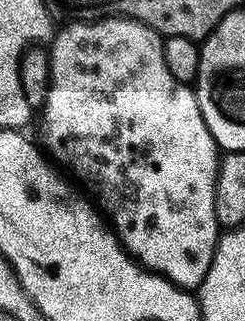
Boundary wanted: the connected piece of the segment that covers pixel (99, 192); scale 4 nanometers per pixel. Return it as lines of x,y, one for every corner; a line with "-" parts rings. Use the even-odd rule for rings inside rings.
107,16
96,21
74,20
69,24
73,25
67,26
62,33
60,30
52,38
51,48
48,50
49,89
46,91
45,104
39,113
41,133
45,136
44,148
58,166
66,170
69,168
79,180
89,184
88,192
92,200
99,206
100,212
107,218
108,224
129,254
136,257
146,269
151,269
167,280
174,281
183,289
192,290
200,286
201,280
207,275
217,250
219,226
215,207
215,187
217,169
221,166
217,144
203,119
203,111
199,111
196,92
188,84
177,81
175,75
171,75
171,71
167,71
167,59
163,59
163,38
143,22
133,21
130,17

